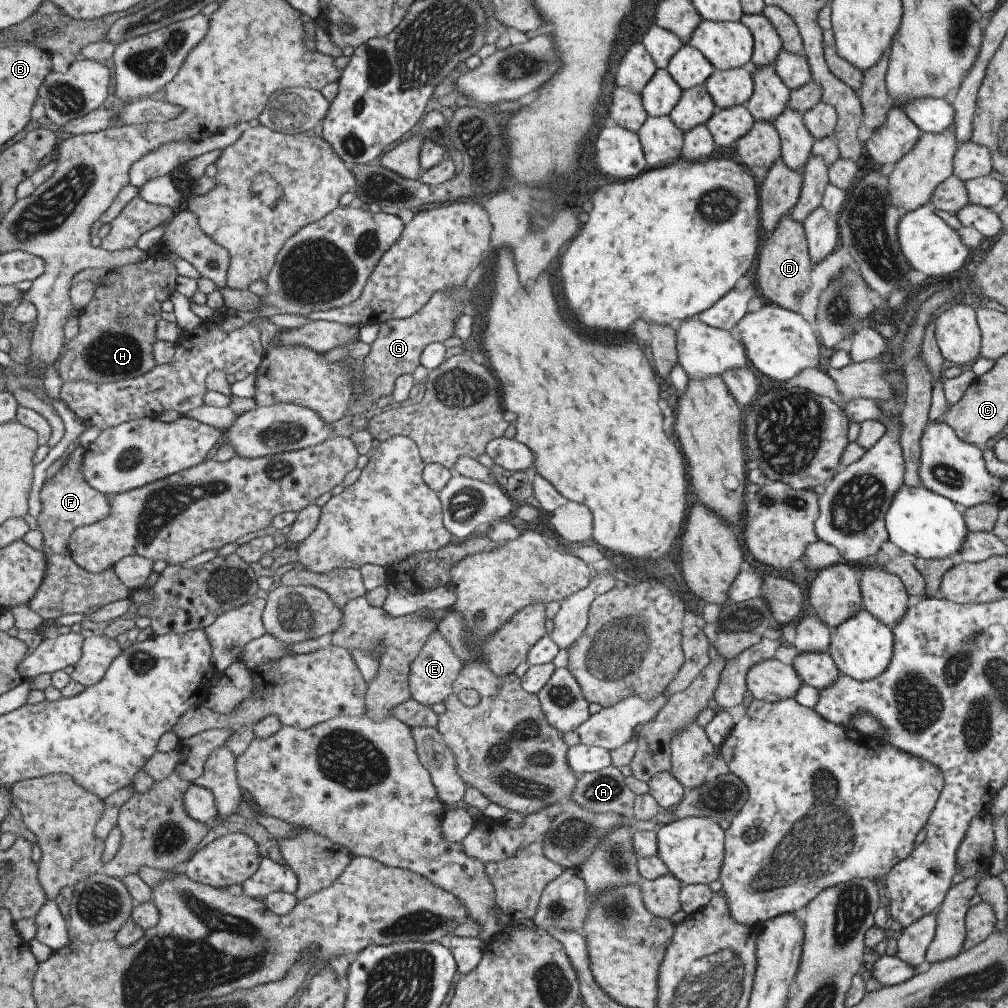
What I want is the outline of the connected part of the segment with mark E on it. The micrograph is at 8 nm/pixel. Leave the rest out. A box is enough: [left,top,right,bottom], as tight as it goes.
[408,630,462,706]

